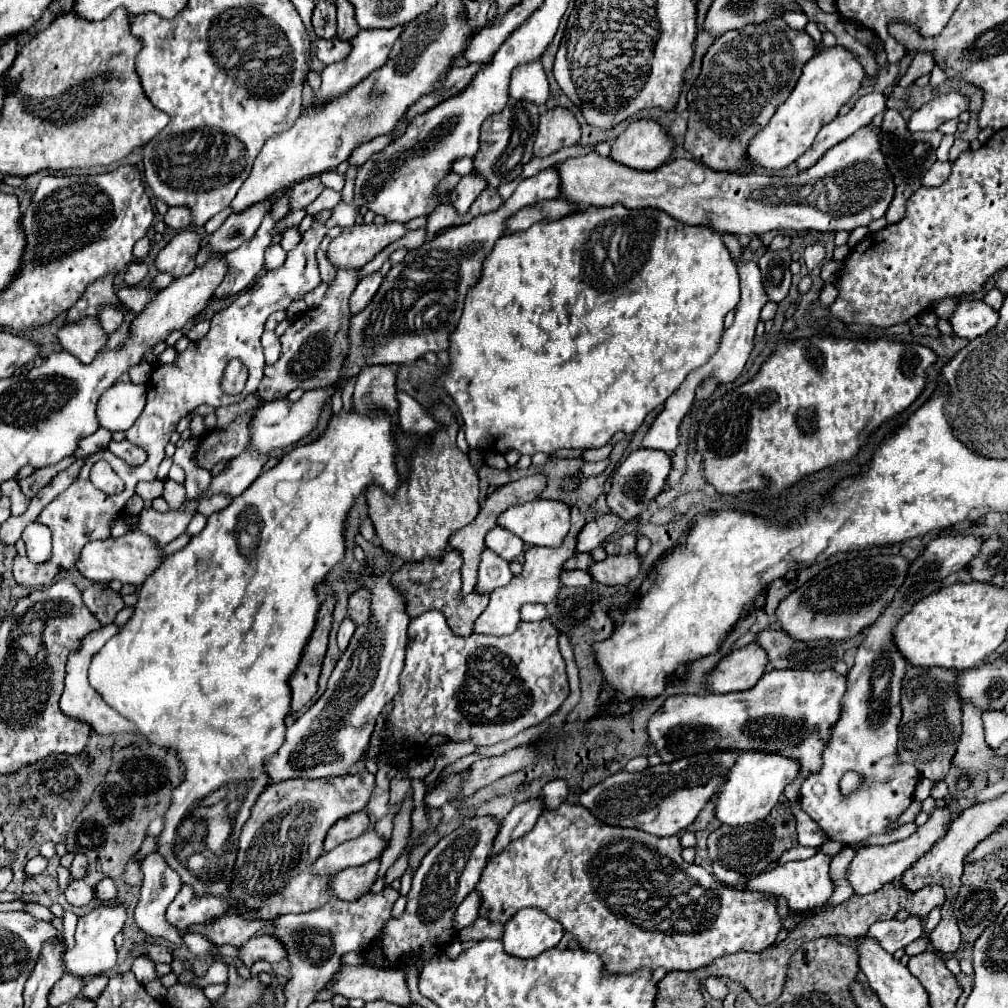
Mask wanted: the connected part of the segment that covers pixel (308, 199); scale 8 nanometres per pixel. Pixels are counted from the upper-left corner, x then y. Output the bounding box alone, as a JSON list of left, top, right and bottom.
[288,177,324,211]

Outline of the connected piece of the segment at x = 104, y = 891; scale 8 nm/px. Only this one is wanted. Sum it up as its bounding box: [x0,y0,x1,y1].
[94,879,116,899]

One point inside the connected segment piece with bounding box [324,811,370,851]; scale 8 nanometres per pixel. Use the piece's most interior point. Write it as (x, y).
(345, 829)

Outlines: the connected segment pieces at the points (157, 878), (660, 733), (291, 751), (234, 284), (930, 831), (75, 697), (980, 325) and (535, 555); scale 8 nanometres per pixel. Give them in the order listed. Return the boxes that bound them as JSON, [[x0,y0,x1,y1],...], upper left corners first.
[[134,853,182,945],[648,669,846,847],[266,551,410,783],[214,215,276,299],[846,805,954,895],[60,623,140,735],[948,299,998,339],[474,507,586,635]]

